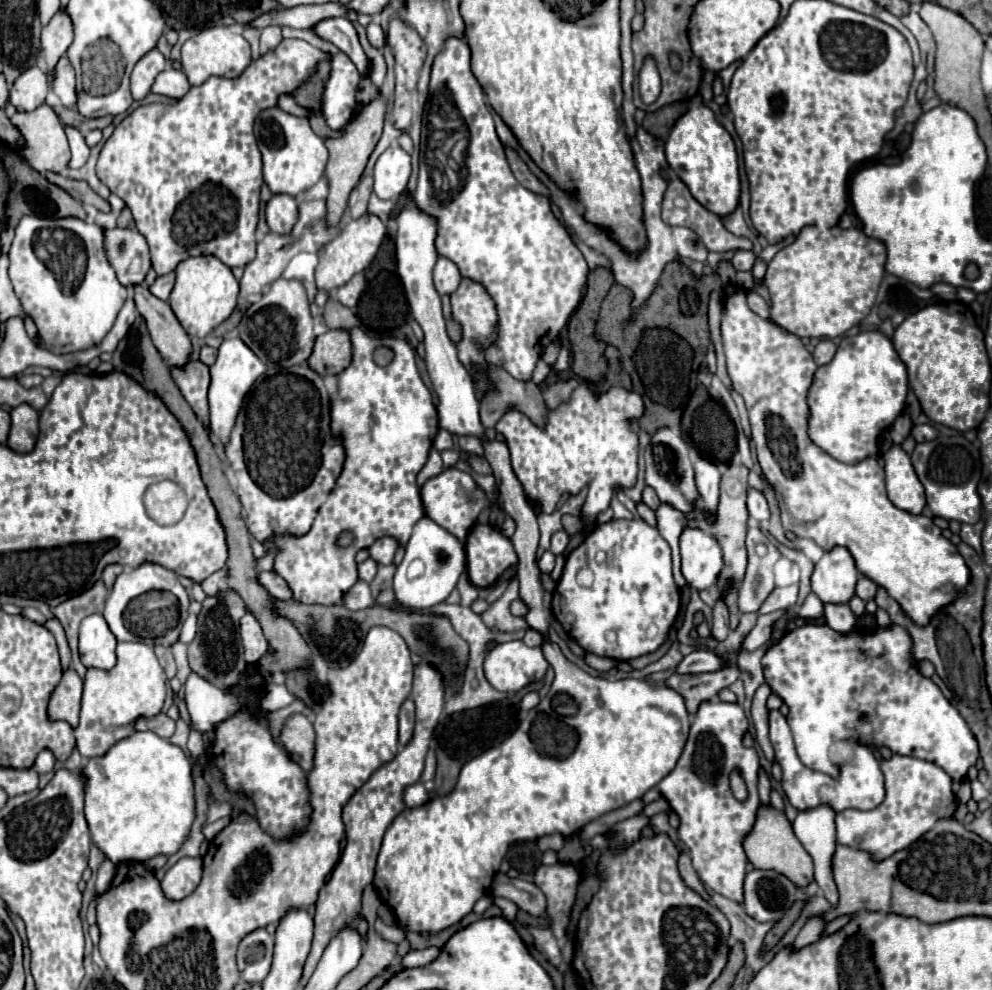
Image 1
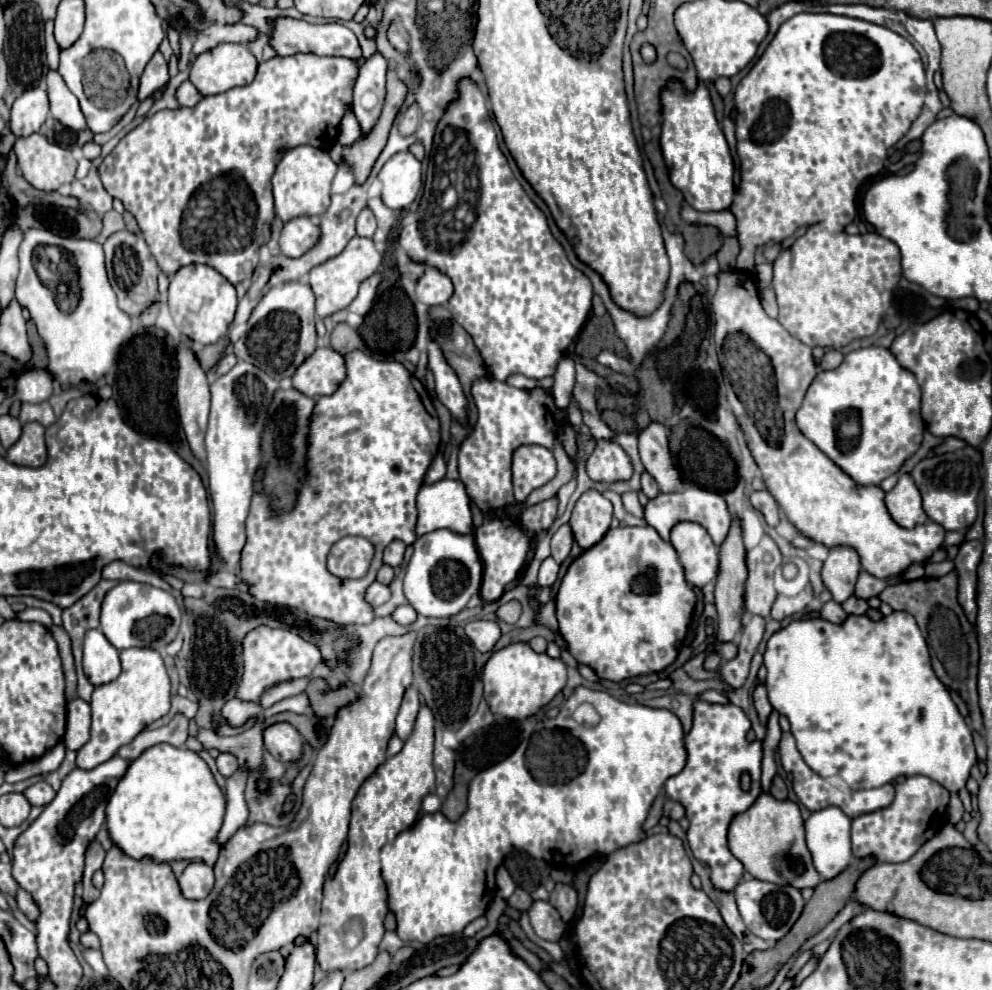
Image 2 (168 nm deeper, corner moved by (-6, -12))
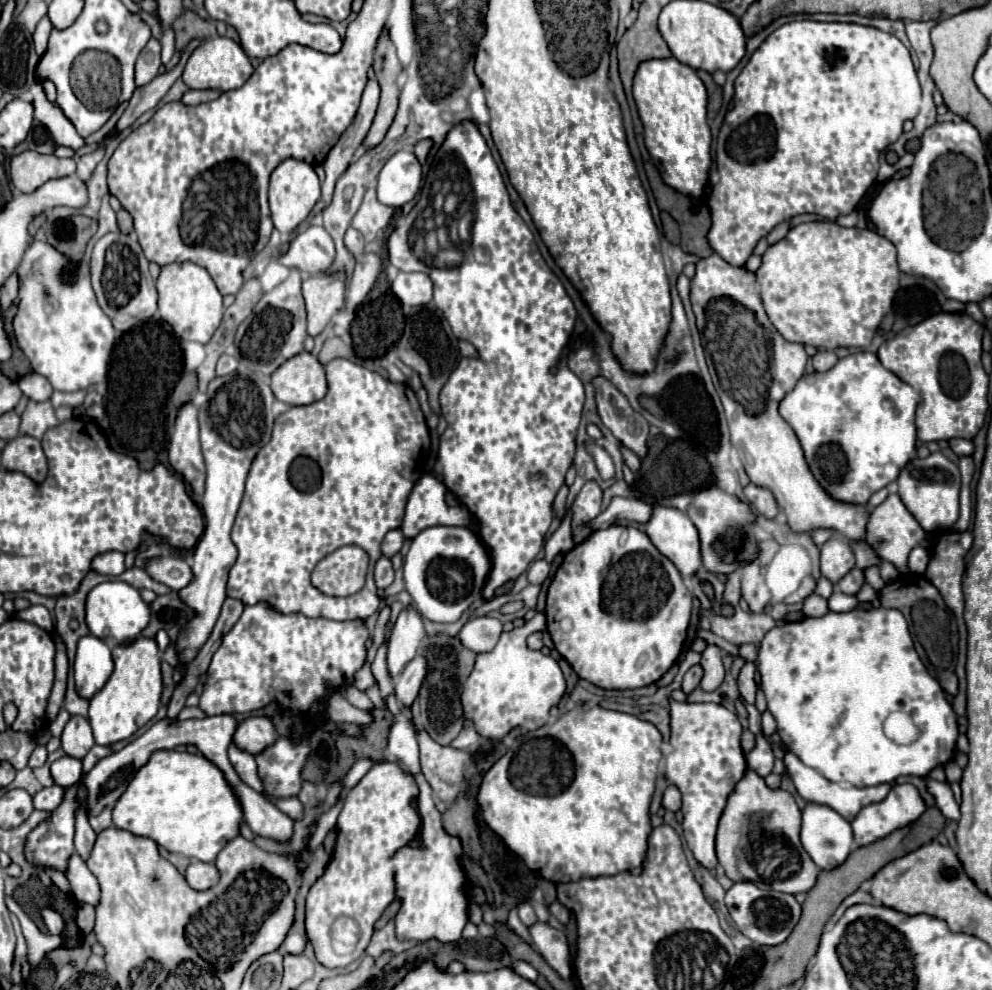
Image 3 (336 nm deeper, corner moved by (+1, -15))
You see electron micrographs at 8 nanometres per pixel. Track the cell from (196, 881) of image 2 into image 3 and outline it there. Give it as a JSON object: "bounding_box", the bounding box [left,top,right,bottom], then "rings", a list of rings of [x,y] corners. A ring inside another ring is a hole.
{"bounding_box":[185,861,219,891],"rings":[[[191,861],[191,865],[185,871],[185,881],[195,891],[207,891],[209,887],[213,887],[219,881],[219,871],[215,869],[213,863]]]}

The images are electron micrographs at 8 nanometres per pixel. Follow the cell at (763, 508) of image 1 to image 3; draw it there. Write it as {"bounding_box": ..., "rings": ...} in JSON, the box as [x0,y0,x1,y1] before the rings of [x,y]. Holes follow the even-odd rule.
{"bounding_box":[745,483,779,519],"rings":[[[749,483],[749,485],[745,487],[745,497],[747,497],[749,505],[755,507],[757,513],[761,513],[761,515],[767,517],[767,519],[775,519],[775,515],[779,513],[779,507],[777,507],[777,503],[775,503],[773,493],[767,491],[767,489],[763,489],[763,487],[757,487],[757,485]]]}

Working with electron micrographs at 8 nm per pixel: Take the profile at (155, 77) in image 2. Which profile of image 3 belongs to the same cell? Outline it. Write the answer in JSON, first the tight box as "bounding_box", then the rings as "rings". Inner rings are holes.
{"bounding_box":[135,39,161,87],"rings":[[[151,39],[145,49],[141,51],[137,65],[135,65],[135,83],[137,87],[143,87],[151,83],[161,67],[161,43],[157,39]]]}

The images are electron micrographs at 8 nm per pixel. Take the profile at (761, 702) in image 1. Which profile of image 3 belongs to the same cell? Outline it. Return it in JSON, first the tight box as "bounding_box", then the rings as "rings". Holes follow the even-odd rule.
{"bounding_box":[737,661,757,703],"rings":[[[747,661],[739,673],[739,679],[737,679],[737,685],[739,685],[739,693],[743,697],[745,703],[755,703],[755,695],[757,695],[757,683],[755,683],[755,663]]]}

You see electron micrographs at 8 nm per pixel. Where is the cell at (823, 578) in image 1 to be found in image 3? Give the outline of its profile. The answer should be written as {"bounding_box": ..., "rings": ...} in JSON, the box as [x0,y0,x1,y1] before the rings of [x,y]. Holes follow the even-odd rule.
{"bounding_box":[821,537,855,585],"rings":[[[831,537],[821,547],[821,575],[837,585],[855,567],[851,545],[841,537]]]}

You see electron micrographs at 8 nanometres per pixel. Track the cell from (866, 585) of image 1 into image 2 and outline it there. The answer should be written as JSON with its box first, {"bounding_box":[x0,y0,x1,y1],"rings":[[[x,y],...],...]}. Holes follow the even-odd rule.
{"bounding_box":[854,570,898,600],"rings":[[[862,570],[860,576],[858,576],[858,582],[856,582],[854,594],[856,594],[858,598],[868,600],[868,598],[872,598],[872,596],[878,596],[884,588],[888,588],[888,586],[892,586],[892,584],[896,584],[896,582],[898,582],[896,576],[886,578],[886,580],[880,580],[880,578],[874,578],[872,574],[868,574],[868,572]]]}

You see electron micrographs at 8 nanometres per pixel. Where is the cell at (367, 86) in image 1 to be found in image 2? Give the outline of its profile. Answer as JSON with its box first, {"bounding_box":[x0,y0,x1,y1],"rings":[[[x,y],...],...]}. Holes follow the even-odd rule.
{"bounding_box":[354,52,388,136],"rings":[[[376,52],[360,64],[360,74],[354,86],[354,116],[366,136],[380,118],[386,98],[386,68],[388,62]]]}

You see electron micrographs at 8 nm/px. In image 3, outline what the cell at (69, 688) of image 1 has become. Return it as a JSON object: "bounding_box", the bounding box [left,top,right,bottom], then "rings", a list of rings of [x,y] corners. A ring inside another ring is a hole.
{"bounding_box":[61,715,95,759],"rings":[[[71,715],[69,723],[63,729],[61,735],[61,747],[69,757],[77,757],[83,759],[87,755],[87,751],[95,745],[93,741],[93,733],[91,733],[91,725],[85,717],[81,715]]]}

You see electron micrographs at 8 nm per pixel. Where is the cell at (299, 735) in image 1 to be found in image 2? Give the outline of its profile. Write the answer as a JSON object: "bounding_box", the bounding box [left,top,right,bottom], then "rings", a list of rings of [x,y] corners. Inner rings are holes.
{"bounding_box":[264,722,302,762],"rings":[[[288,722],[272,724],[264,730],[264,746],[280,762],[298,760],[302,754],[302,738]]]}

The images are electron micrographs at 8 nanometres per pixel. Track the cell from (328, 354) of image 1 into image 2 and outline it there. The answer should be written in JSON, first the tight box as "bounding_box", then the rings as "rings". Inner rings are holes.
{"bounding_box":[292,348,344,398],"rings":[[[318,348],[296,368],[292,374],[292,386],[310,398],[316,398],[336,392],[344,376],[344,356],[332,348]]]}

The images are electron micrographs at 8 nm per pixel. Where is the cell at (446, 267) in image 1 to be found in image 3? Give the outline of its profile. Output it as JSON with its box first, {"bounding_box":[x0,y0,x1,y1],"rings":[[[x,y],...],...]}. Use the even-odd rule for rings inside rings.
{"bounding_box":[391,273,433,305],"rings":[[[399,273],[391,289],[403,305],[427,305],[433,299],[433,283],[425,273]]]}

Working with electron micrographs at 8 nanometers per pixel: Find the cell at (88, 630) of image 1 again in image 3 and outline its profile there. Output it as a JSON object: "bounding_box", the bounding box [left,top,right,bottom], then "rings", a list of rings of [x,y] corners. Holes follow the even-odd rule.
{"bounding_box":[73,635,113,699],"rings":[[[95,635],[81,637],[77,645],[73,671],[77,693],[85,699],[91,699],[113,673],[111,647]]]}

